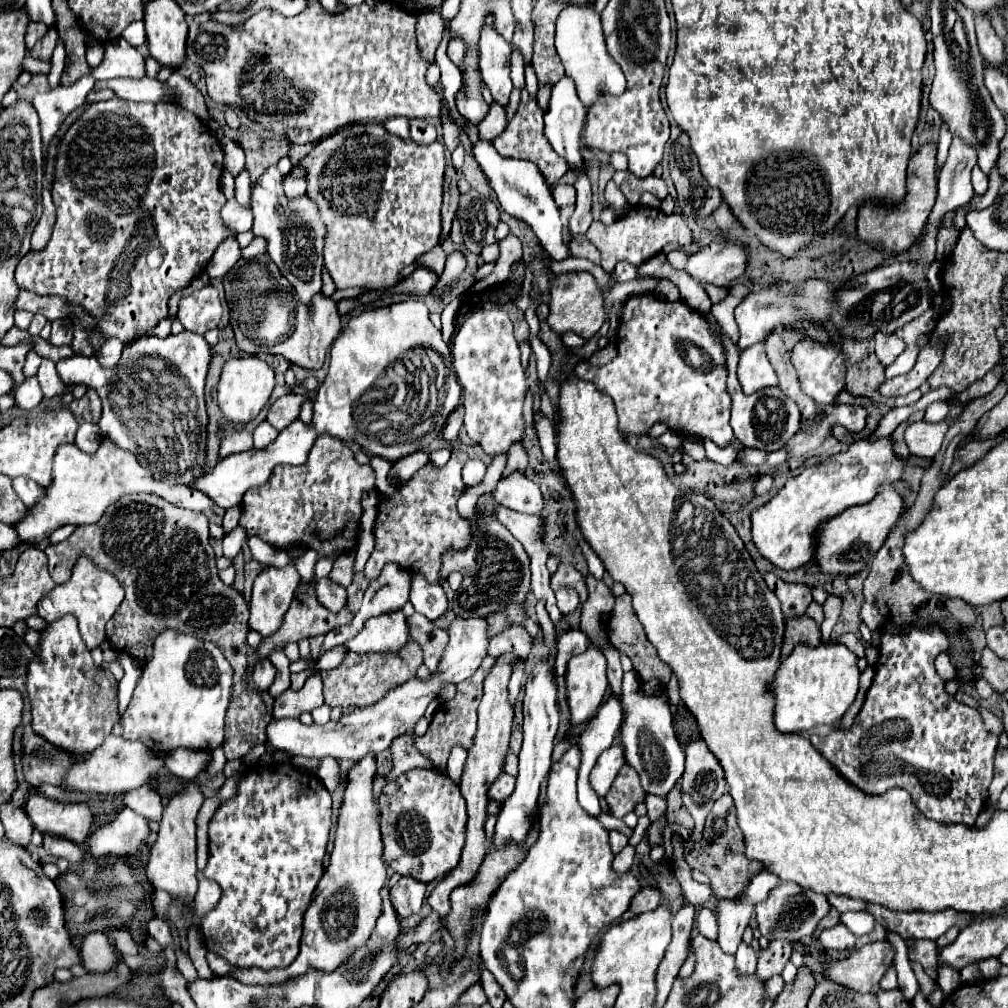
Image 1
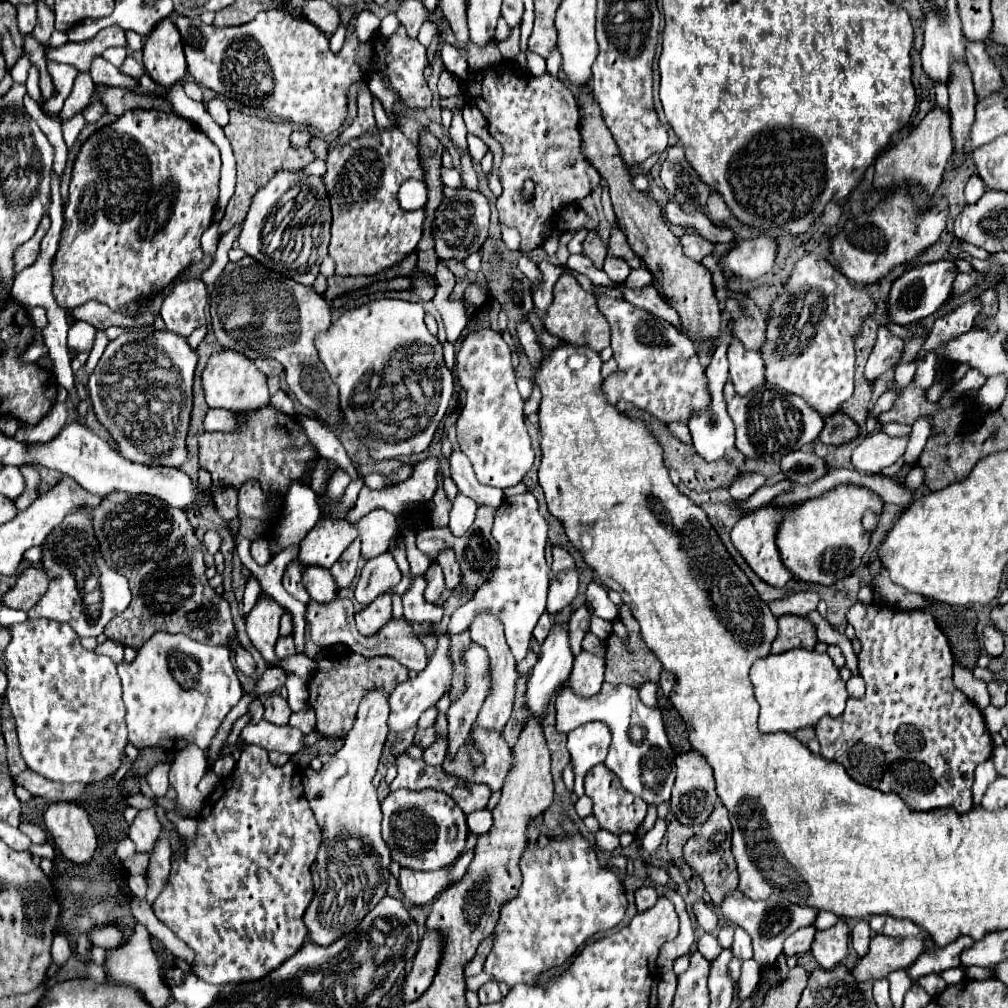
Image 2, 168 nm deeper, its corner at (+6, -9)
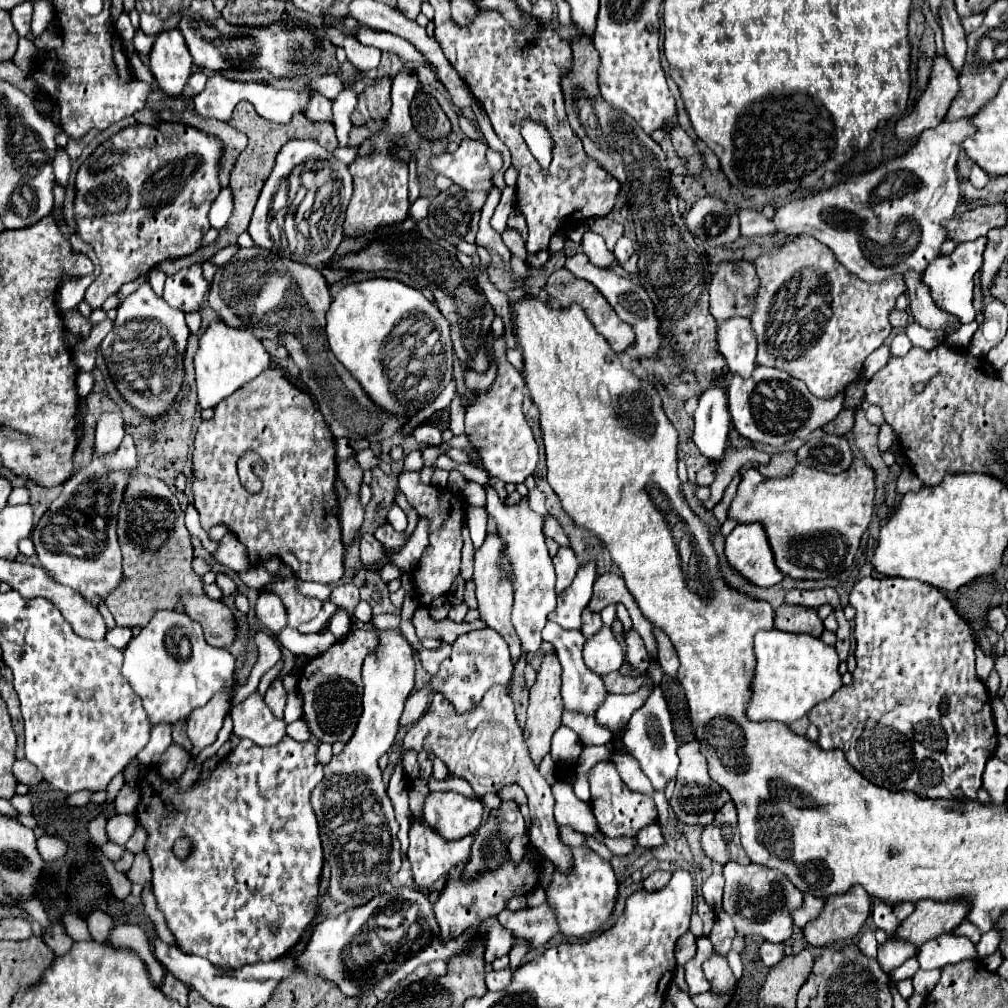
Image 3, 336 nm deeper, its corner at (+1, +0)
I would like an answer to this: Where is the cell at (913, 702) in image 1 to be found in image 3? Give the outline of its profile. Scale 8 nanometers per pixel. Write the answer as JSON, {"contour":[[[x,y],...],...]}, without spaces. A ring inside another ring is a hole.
{"contour":[[[861,578],[855,582],[851,596],[849,596],[849,604],[857,610],[853,622],[855,622],[855,658],[857,658],[857,668],[853,672],[853,684],[851,686],[843,686],[835,692],[835,698],[831,696],[829,700],[819,702],[819,706],[811,708],[809,722],[817,726],[819,730],[819,740],[817,746],[823,750],[843,750],[847,756],[847,762],[859,772],[863,774],[869,782],[873,782],[875,786],[887,788],[887,790],[911,790],[917,796],[923,798],[945,798],[945,800],[955,800],[955,802],[967,802],[967,800],[977,800],[977,790],[981,788],[981,776],[987,764],[989,754],[995,752],[997,746],[997,728],[995,728],[995,720],[993,720],[993,710],[991,710],[991,698],[989,692],[985,688],[985,684],[979,680],[977,672],[975,672],[975,636],[973,636],[973,628],[969,626],[967,620],[963,620],[955,608],[951,606],[949,598],[939,592],[935,586],[919,582],[919,580],[905,580],[905,578]],[[847,730],[853,730],[851,738],[849,738],[849,752],[847,752]]]}

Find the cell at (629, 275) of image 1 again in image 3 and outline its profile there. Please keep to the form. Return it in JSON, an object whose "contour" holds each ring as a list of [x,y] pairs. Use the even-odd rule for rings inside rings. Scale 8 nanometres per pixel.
{"contour":[[[621,238],[615,246],[615,258],[619,262],[627,262],[633,256],[633,252],[635,252],[635,242],[629,238]]]}

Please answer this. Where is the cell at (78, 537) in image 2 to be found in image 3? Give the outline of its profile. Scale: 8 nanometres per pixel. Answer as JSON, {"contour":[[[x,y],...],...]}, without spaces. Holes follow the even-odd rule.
{"contour":[[[109,412],[99,418],[93,458],[89,466],[81,468],[77,474],[65,480],[63,492],[41,516],[31,536],[39,562],[45,570],[51,572],[53,580],[79,590],[85,598],[91,598],[95,606],[99,606],[99,602],[107,598],[113,586],[121,582],[121,548],[117,540],[115,516],[123,502],[129,476],[123,470],[109,470],[101,456],[115,452],[123,436],[125,420],[121,412]]]}

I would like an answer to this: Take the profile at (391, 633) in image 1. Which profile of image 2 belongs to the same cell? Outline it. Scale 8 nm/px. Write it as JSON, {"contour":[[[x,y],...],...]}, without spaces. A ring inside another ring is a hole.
{"contour":[[[380,595],[374,603],[370,603],[370,607],[364,607],[360,613],[356,613],[356,625],[364,637],[376,635],[390,619],[392,619],[390,595]]]}

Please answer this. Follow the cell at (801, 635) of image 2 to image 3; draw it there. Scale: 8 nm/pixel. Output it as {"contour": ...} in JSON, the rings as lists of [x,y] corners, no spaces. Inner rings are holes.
{"contour":[[[783,604],[775,610],[775,626],[785,632],[807,632],[811,636],[821,636],[823,620],[819,618],[815,608],[803,608],[803,606],[791,606]]]}

